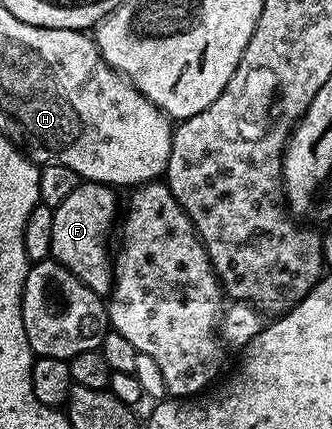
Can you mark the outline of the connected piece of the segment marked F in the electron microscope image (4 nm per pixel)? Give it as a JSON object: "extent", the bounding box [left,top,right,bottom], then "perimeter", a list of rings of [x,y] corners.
{"extent":[51,181,119,297],"perimeter":[[[83,181],[75,193],[63,200],[63,205],[53,208],[51,221],[51,258],[102,297],[108,296],[113,286],[111,247],[109,251],[105,238],[119,219],[117,195],[118,192],[106,184]]]}

